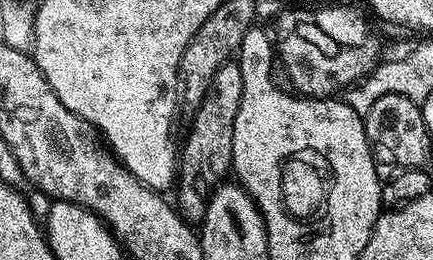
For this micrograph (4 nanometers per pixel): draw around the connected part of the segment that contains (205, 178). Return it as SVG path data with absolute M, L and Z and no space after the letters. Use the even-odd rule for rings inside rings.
M228 62L221 66L221 70L217 70L217 74L213 74L209 90L202 93L201 106L190 117L191 129L187 132L187 141L183 144L183 153L179 156L179 168L177 167L177 208L188 222L201 222L205 218L211 196L232 171L233 126L237 122L237 110L241 106L242 89L238 63Z

